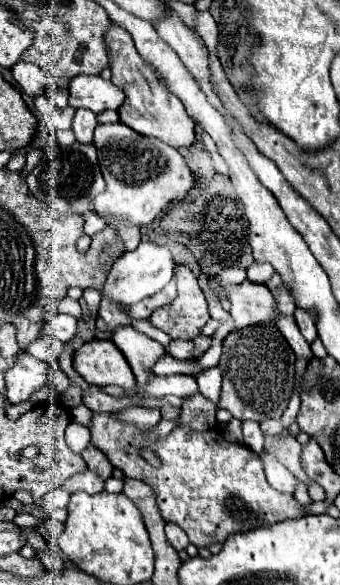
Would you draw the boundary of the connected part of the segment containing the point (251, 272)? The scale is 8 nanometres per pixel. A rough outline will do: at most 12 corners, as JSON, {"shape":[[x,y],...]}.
{"shape":[[253,263],[247,278],[264,283],[272,277],[274,268],[268,263]]}

